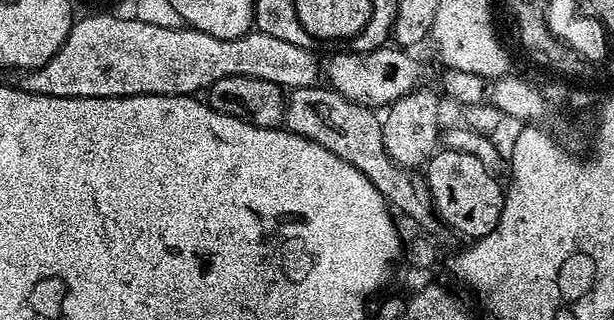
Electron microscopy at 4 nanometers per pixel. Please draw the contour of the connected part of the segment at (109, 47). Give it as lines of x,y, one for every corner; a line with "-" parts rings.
87,16
84,20
76,19
72,23
69,34
61,46
61,50
57,50
57,54
53,54
53,58
49,58
49,62
45,62
45,66
24,71
20,75
23,77
17,80
17,84
24,92
32,92
33,94
41,94
42,96
56,96
57,98
65,98
66,96
80,96
81,98
109,98
110,96
190,96
192,94
202,93
204,90
210,88
213,82
217,82
217,78
229,78
230,76
261,78
267,82
278,84
284,90
313,88
321,80
321,60
318,60
311,51
312,49
310,47
302,48
301,46
293,46
293,42
284,42
281,38
273,38
273,34
265,34
258,30
246,32
244,36
238,36
237,38
218,40
201,30
186,26
181,28
149,26
149,22
141,22
134,18
122,20
119,16

